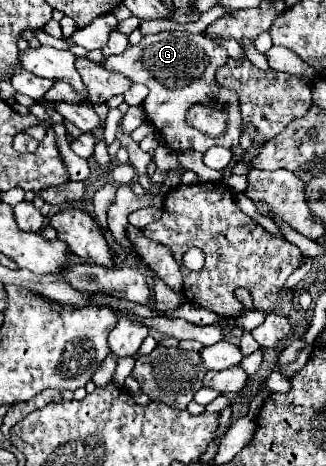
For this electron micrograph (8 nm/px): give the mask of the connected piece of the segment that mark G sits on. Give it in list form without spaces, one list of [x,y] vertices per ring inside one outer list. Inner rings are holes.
[[[163,31],[157,35],[143,37],[143,41],[139,45],[129,47],[121,55],[107,57],[105,67],[109,71],[123,73],[133,83],[143,83],[149,87],[149,94],[142,106],[147,113],[149,123],[153,123],[157,133],[161,133],[161,137],[165,139],[165,145],[169,149],[173,149],[173,151],[190,149],[205,153],[213,146],[231,149],[231,147],[239,145],[239,137],[241,137],[241,115],[239,115],[241,111],[237,107],[237,97],[229,89],[225,89],[225,93],[231,103],[229,103],[229,111],[227,111],[229,113],[227,127],[221,137],[213,139],[213,137],[201,133],[199,129],[189,127],[189,123],[185,119],[185,113],[191,105],[205,105],[205,95],[209,91],[221,91],[217,87],[217,83],[213,83],[213,75],[215,75],[217,67],[221,67],[221,63],[225,63],[227,57],[229,57],[227,51],[205,35],[195,35],[195,33],[185,33],[185,31]]]

